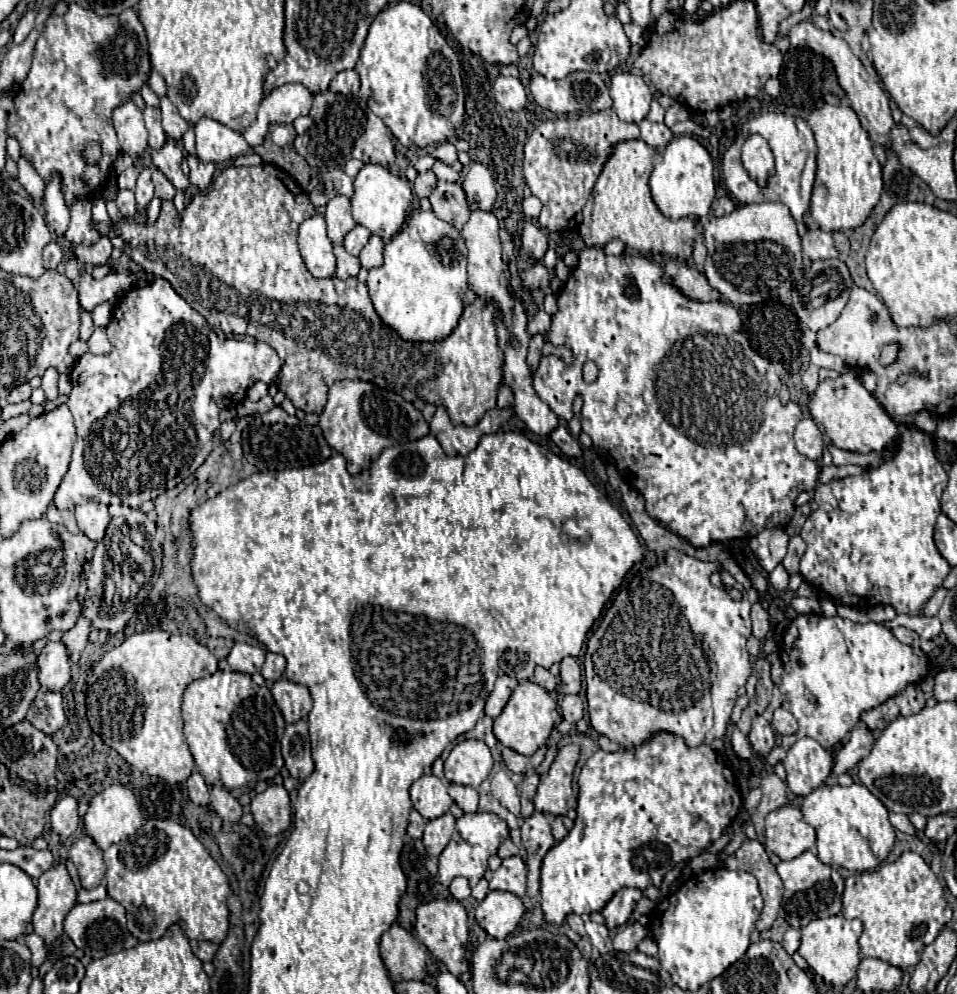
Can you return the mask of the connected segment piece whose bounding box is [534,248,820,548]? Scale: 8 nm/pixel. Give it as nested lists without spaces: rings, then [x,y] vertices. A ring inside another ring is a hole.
[[[584,248],[580,252],[578,266],[572,270],[568,282],[562,288],[562,294],[558,296],[558,312],[552,316],[552,328],[548,332],[548,340],[554,346],[568,346],[574,354],[574,362],[566,364],[554,354],[542,356],[540,366],[534,374],[536,394],[562,420],[570,420],[574,416],[572,404],[574,404],[574,398],[580,394],[584,400],[584,406],[580,412],[582,430],[592,438],[596,448],[608,450],[608,454],[616,460],[616,466],[618,466],[624,482],[644,496],[646,512],[650,514],[650,518],[662,522],[668,530],[686,538],[692,546],[704,548],[704,546],[710,546],[712,542],[748,538],[748,536],[754,536],[760,530],[770,528],[770,526],[786,528],[794,516],[794,510],[796,510],[796,496],[804,490],[816,488],[820,468],[814,460],[798,454],[798,450],[794,448],[794,438],[792,438],[796,424],[804,418],[804,412],[802,412],[800,404],[796,404],[792,400],[786,404],[780,402],[782,382],[774,370],[774,364],[770,360],[762,358],[756,350],[752,350],[738,310],[732,304],[728,304],[726,300],[722,300],[722,302],[690,300],[682,292],[678,292],[674,286],[662,284],[662,268],[656,260],[642,256],[642,254],[630,254],[630,252],[624,252],[620,256],[604,256],[602,248]],[[586,360],[592,360],[598,366],[598,378],[592,384],[586,384],[582,378],[582,364]]]

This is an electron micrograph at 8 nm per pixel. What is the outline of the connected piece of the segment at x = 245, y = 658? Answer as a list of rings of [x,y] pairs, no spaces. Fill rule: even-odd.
[[[238,642],[234,644],[234,648],[228,654],[228,664],[234,672],[242,672],[242,674],[254,674],[260,672],[262,664],[264,664],[264,648],[260,646],[252,646],[246,642]]]

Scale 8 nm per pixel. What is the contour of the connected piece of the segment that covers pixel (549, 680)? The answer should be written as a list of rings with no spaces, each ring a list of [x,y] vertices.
[[[542,666],[536,668],[536,672],[534,672],[534,682],[540,684],[542,688],[546,688],[548,692],[554,692],[554,690],[556,690],[556,678],[554,678],[546,668],[542,668]]]

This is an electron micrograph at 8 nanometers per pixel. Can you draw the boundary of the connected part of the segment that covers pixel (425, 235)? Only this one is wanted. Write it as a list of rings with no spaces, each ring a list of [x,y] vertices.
[[[414,210],[406,226],[384,246],[384,264],[368,270],[368,292],[380,320],[408,342],[440,342],[452,334],[462,316],[462,296],[468,290],[466,244],[460,232],[434,212]]]

